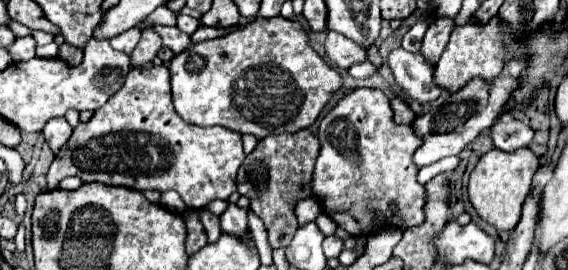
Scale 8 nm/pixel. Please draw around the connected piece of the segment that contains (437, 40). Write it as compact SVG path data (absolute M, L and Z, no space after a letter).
M438 20L438 24L430 24L424 40L422 40L422 48L420 54L426 58L426 62L430 62L432 66L440 60L440 54L444 52L450 32L452 32L454 22L452 20Z

